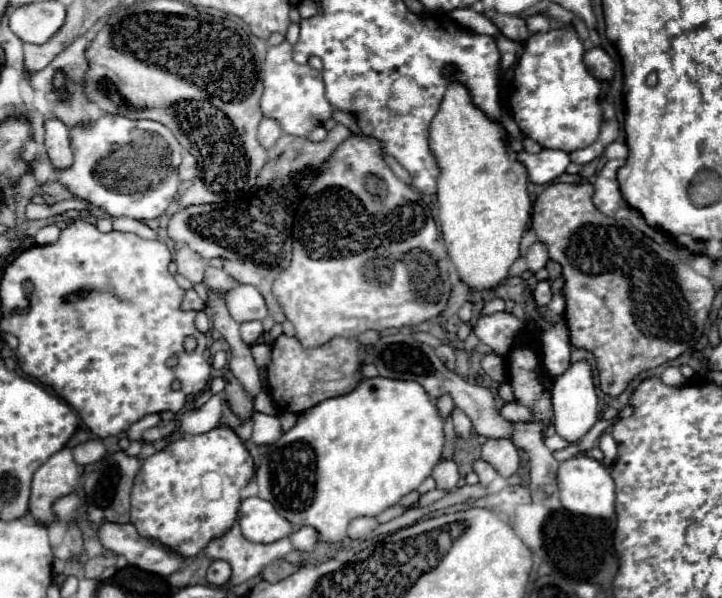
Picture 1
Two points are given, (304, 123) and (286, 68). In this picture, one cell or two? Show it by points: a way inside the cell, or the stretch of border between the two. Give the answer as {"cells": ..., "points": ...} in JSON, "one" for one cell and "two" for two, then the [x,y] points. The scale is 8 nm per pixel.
{"cells":"one","points":[[305,110],[302,100]]}

